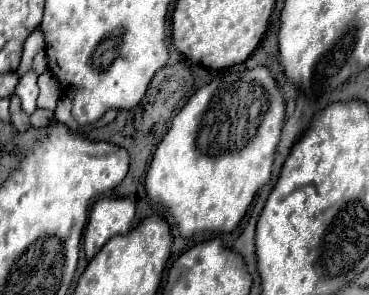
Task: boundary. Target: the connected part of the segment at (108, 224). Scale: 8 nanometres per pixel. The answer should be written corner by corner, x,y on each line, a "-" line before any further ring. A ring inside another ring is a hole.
99,198
91,208
83,238
87,258
91,260
109,238
117,234
127,234
131,230
133,218
135,218
135,204
131,200

